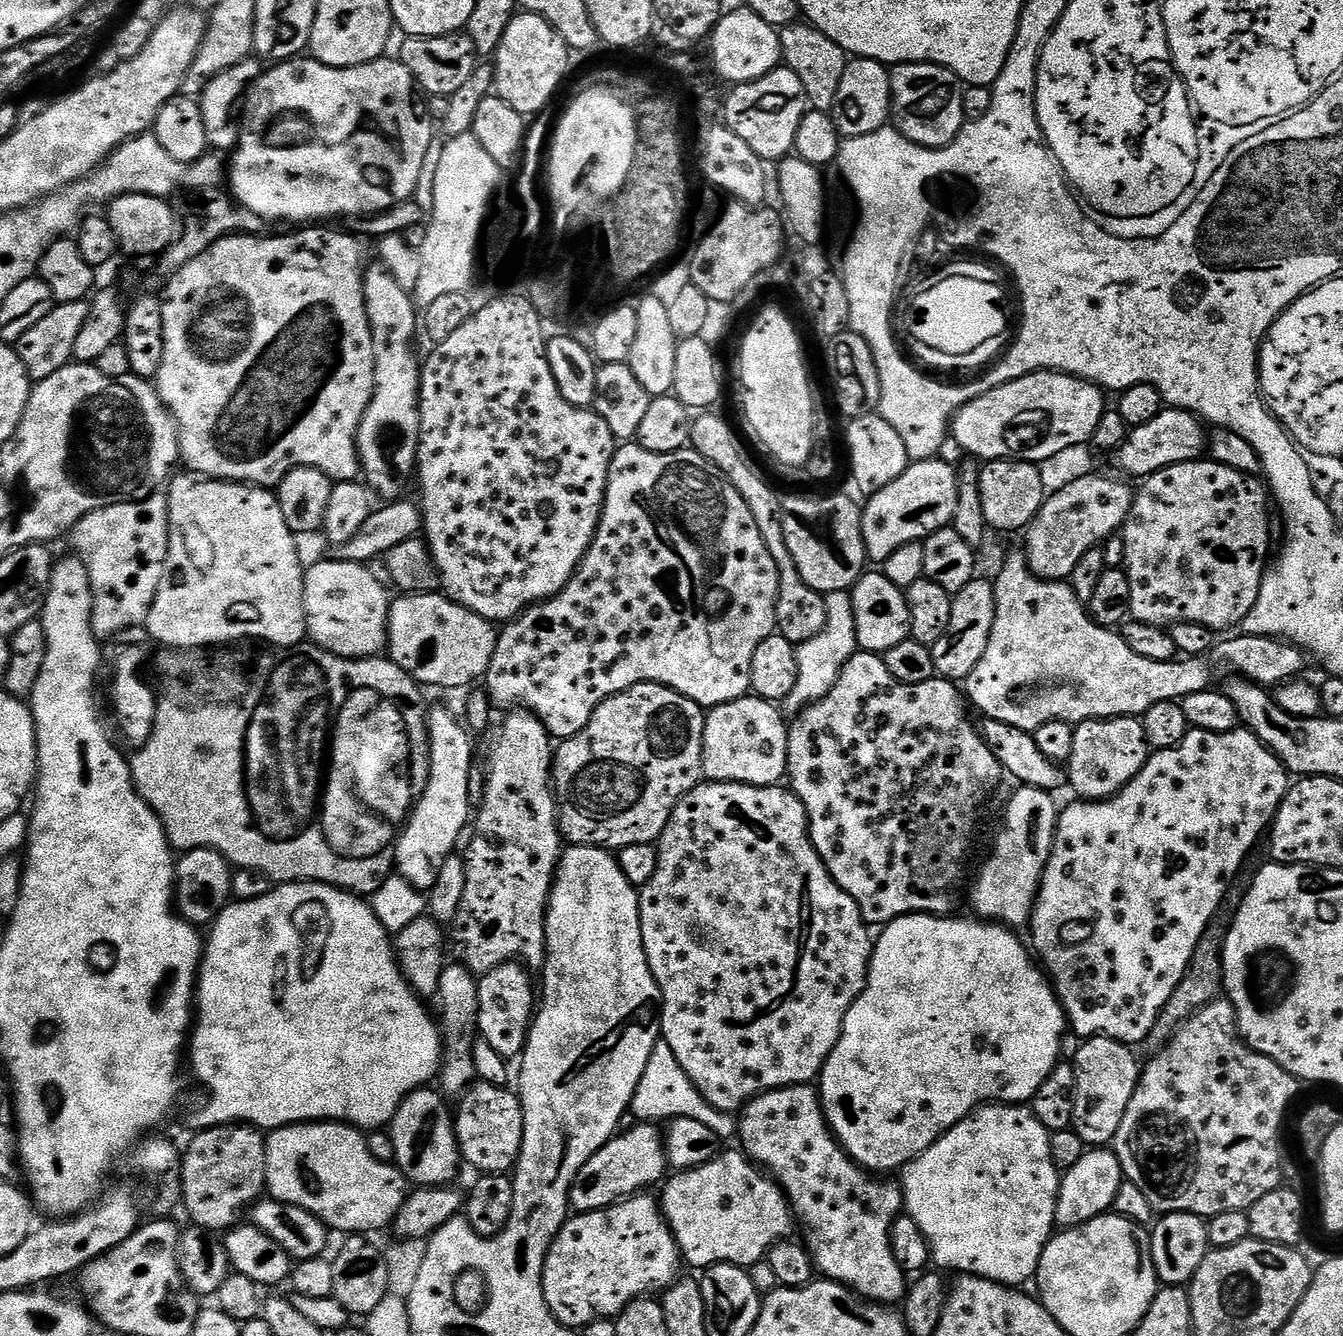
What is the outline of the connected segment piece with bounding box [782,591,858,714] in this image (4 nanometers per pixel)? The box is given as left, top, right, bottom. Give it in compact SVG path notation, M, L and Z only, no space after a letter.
M851 591L827 593L826 626L822 626L822 634L810 638L810 642L802 642L796 645L798 682L794 682L794 690L790 690L790 694L782 702L783 707L789 713L792 711L792 714L798 714L809 704L826 698L826 694L830 694L834 682L838 682L846 662L857 651Z

